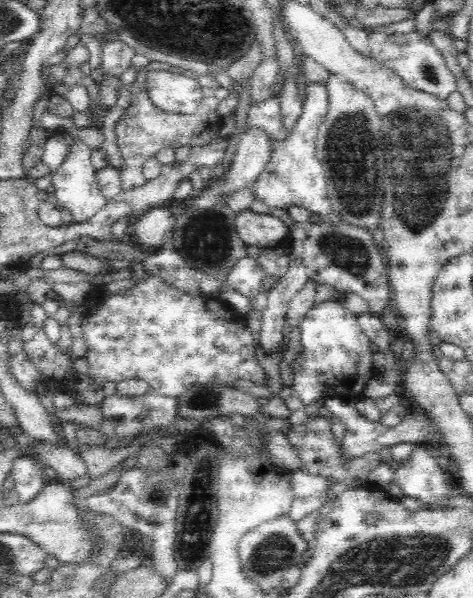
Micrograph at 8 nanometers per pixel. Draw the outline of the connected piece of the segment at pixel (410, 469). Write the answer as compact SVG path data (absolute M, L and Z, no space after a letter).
M419 445L406 461L404 461L403 467L399 466L395 471L385 467L373 469L368 480L371 485L380 488L389 483L396 483L405 496L417 499L421 501L422 504L441 505L441 503L447 501L447 495L449 495L449 480L453 477L443 471L436 460L436 455L433 453L432 448L428 445Z

